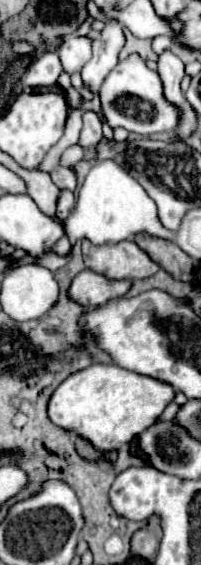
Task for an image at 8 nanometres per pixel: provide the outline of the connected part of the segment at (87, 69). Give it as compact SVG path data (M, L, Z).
M113 19L107 21L107 25L103 29L103 39L93 43L93 57L81 71L83 83L89 85L89 89L93 93L99 91L103 79L117 65L117 55L119 55L123 43L125 43L125 37L123 37L121 25Z

